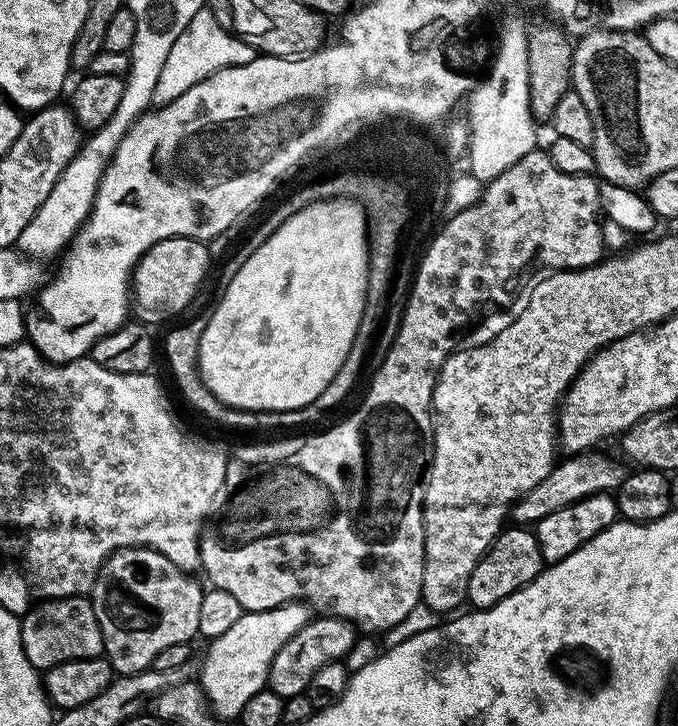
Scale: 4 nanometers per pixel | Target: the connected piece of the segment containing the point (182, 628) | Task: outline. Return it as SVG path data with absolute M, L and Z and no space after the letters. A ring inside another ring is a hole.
M119 548L106 557L103 566L98 570L90 599L98 618L98 626L102 630L103 655L112 663L113 673L129 676L149 671L161 650L197 639L198 613L202 607L205 589L200 588L196 578L174 566L174 562L166 558L166 554L158 554L153 548Z

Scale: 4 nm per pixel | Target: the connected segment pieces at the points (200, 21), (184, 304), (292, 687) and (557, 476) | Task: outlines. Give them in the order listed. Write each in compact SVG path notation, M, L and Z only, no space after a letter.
M207 6L200 8L194 18L190 18L190 26L178 36L162 66L161 75L157 85L154 86L153 105L160 107L169 104L174 98L180 97L198 82L202 82L207 76L212 76L220 68L233 68L235 64L249 64L255 60L258 53L248 43L238 36L233 36L223 24L214 18L214 14Z
M175 236L158 242L136 263L132 274L130 300L141 321L149 326L157 326L171 316L179 317L187 313L199 292L205 276L208 275L210 259L209 245L191 236Z
M318 616L309 622L297 634L291 636L290 641L278 650L268 671L268 687L279 697L288 699L303 695L309 686L310 679L317 673L319 667L332 660L345 659L358 637L355 625L347 620L340 620L334 616Z
M572 454L564 458L568 460L561 459L553 467L552 472L546 474L546 478L538 482L538 486L534 486L534 490L527 492L512 505L511 519L520 526L534 526L542 518L546 518L546 514L554 514L554 510L562 510L562 506L570 506L587 496L619 488L626 475L626 468L623 468L625 465L619 459L616 461L608 456L592 455L596 454Z

